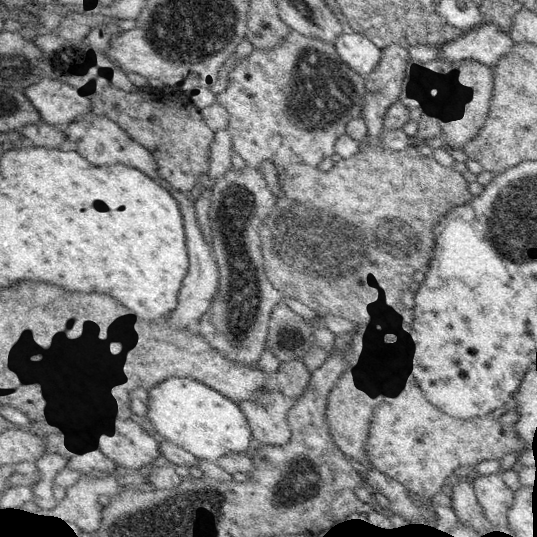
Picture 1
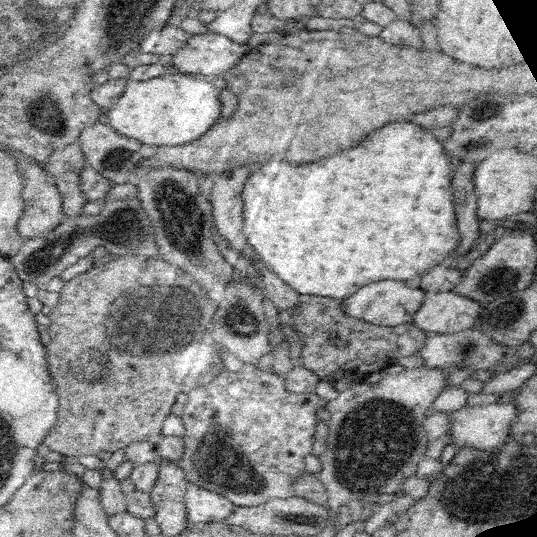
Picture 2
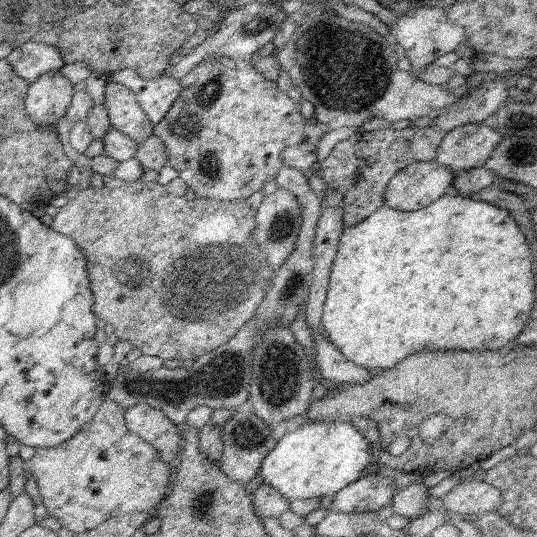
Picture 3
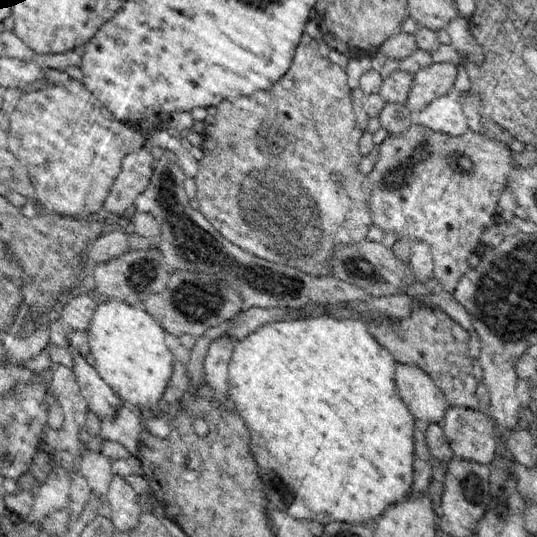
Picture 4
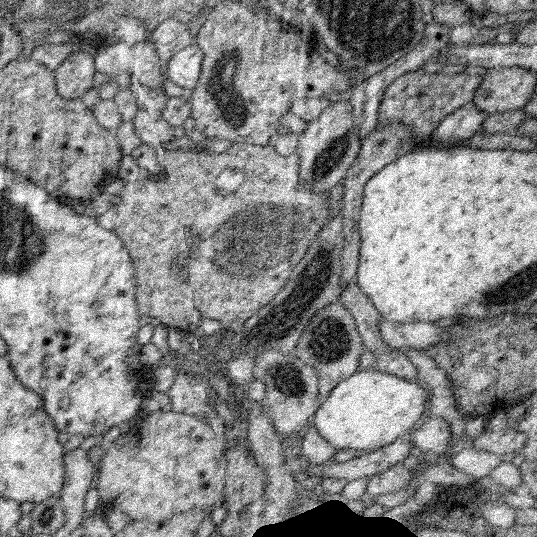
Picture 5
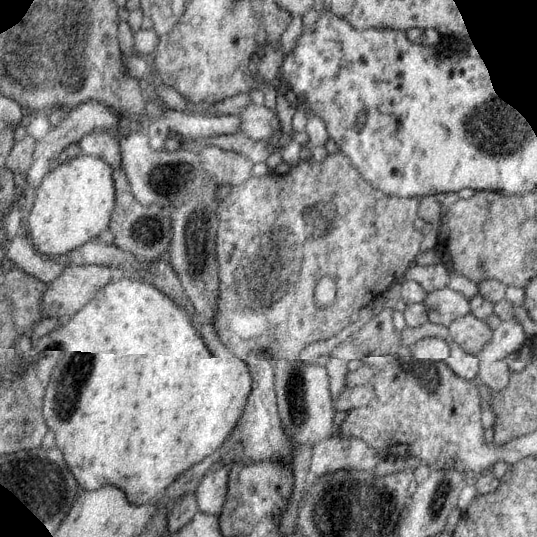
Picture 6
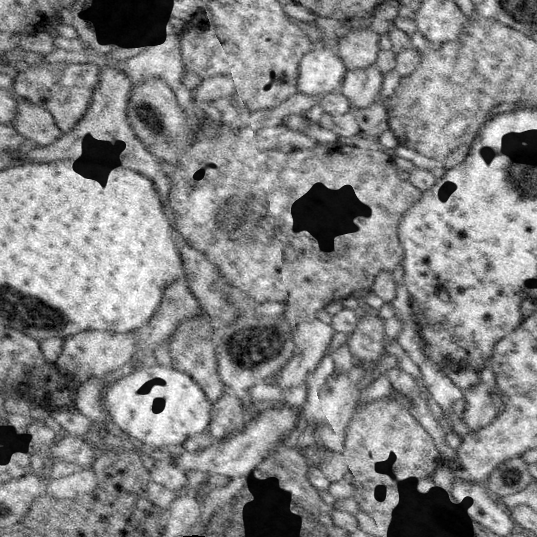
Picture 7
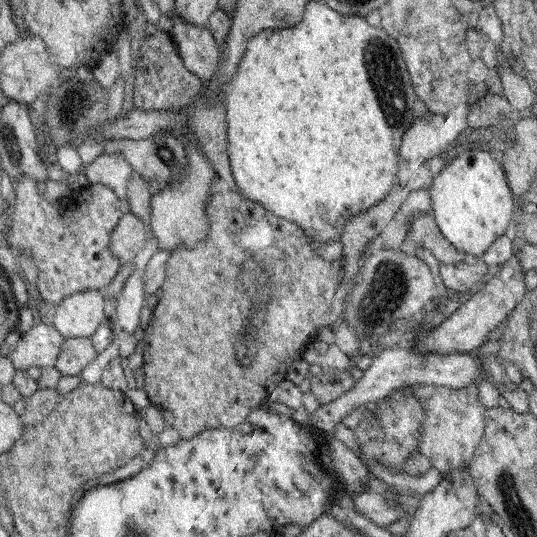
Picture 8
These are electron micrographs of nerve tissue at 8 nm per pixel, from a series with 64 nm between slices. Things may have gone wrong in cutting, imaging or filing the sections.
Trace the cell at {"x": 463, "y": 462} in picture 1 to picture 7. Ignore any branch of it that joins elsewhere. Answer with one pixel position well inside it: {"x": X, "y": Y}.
{"x": 382, "y": 445}

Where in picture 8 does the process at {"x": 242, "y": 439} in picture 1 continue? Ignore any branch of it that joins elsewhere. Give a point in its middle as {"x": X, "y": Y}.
{"x": 472, "y": 203}

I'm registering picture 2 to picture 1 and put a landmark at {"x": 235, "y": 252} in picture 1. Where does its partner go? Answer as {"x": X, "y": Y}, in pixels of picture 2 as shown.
{"x": 209, "y": 275}

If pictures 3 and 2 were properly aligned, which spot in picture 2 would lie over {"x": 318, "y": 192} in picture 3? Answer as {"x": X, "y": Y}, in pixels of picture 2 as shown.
{"x": 304, "y": 342}

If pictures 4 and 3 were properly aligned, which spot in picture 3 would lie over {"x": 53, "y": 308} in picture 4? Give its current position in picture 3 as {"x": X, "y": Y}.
{"x": 265, "y": 522}

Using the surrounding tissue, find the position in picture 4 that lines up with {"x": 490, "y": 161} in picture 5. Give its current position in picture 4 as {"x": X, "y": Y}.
{"x": 400, "y": 441}

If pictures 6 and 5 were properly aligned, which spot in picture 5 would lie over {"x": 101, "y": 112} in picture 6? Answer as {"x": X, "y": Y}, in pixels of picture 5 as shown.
{"x": 301, "y": 461}

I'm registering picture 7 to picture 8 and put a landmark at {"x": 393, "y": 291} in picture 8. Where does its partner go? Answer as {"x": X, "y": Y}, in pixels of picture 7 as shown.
{"x": 250, "y": 343}

